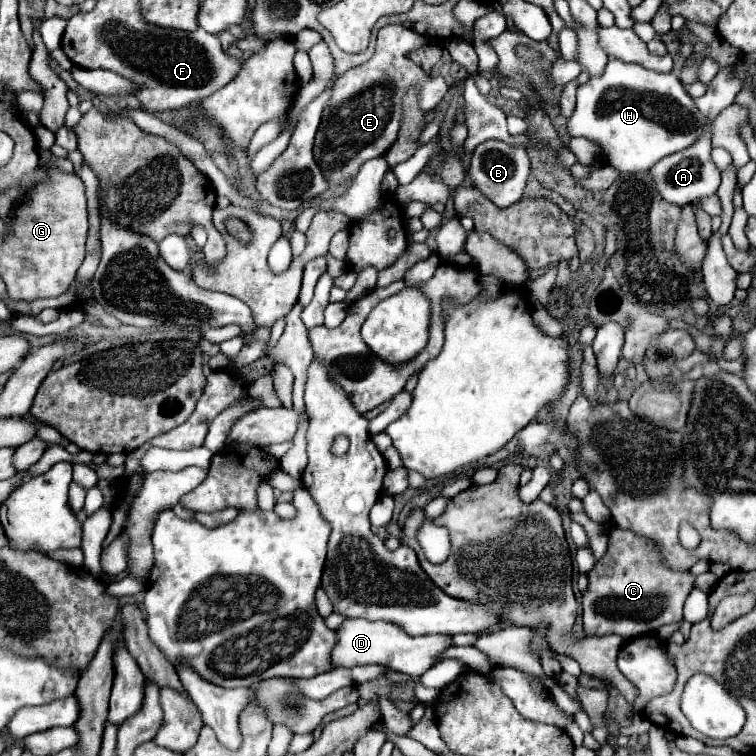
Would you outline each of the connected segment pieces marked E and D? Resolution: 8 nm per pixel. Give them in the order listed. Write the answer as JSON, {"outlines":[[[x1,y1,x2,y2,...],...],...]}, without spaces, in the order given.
{"outlines":[[[384,26,378,30,374,56,334,80,330,86,332,98,322,112,322,122,314,142,314,158,330,184,350,180,366,160,382,156,396,142,404,120,402,100,406,90,418,86,418,106,422,106,422,112,430,112,444,98,448,92,446,80,442,76,428,76,406,56,426,44,426,36,406,26]],[[344,620,336,630,338,642,334,644,330,664,334,668,352,668,364,664,382,664,396,672,410,674,412,678,420,678,432,664,436,656,450,646,450,636,408,636,398,626,388,622,370,622,370,620]]]}

